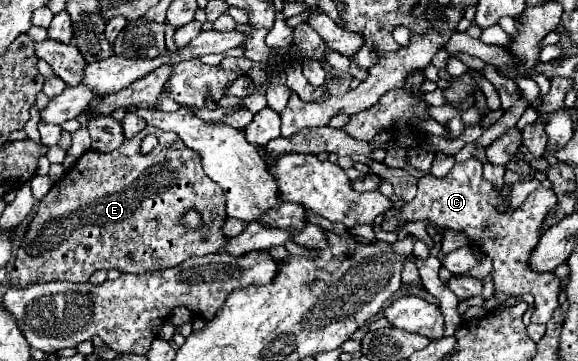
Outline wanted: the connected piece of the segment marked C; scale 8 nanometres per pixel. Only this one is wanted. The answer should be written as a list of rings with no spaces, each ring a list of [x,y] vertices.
[[[476,157],[456,163],[452,171],[438,179],[434,175],[426,175],[418,181],[418,193],[416,197],[406,203],[394,217],[382,221],[382,231],[398,231],[402,223],[408,221],[432,221],[440,229],[452,229],[460,231],[468,237],[472,247],[478,247],[484,255],[492,259],[492,281],[494,281],[494,297],[500,301],[506,301],[510,295],[522,295],[530,293],[534,295],[534,313],[532,323],[548,323],[552,319],[552,313],[560,307],[558,293],[562,287],[562,279],[554,273],[536,273],[530,269],[528,261],[532,251],[536,249],[544,219],[556,211],[558,197],[552,189],[544,189],[542,185],[536,187],[528,199],[518,207],[506,207],[506,211],[500,211],[502,205],[502,193],[484,179],[482,175],[482,161]]]

